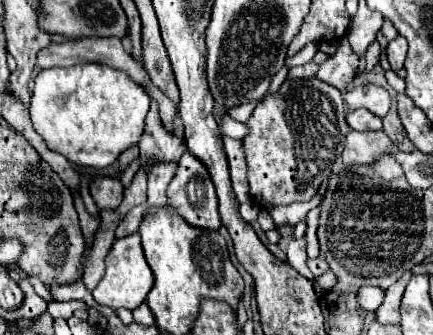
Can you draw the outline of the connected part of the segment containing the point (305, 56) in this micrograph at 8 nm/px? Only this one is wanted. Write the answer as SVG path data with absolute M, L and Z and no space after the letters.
M316 43L307 44L299 53L291 58L286 58L285 65L291 69L295 66L303 65L312 61L315 53L318 51L318 45Z

